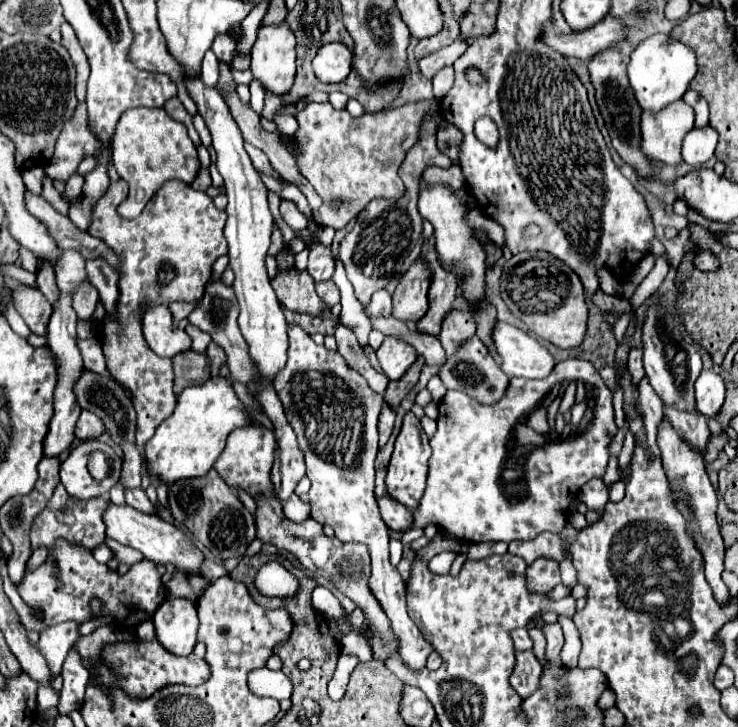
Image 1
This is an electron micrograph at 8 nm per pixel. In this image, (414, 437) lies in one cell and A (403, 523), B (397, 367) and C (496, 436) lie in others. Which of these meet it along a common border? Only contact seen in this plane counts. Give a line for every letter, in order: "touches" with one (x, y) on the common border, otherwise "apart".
A: touches (400, 503)
B: apart
C: touches (427, 475)

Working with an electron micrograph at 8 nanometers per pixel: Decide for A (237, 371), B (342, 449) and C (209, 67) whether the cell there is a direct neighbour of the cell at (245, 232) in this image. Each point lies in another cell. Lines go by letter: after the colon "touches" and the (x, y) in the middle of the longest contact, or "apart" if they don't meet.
A: touches (243, 336)
B: touches (286, 355)
C: touches (205, 83)

